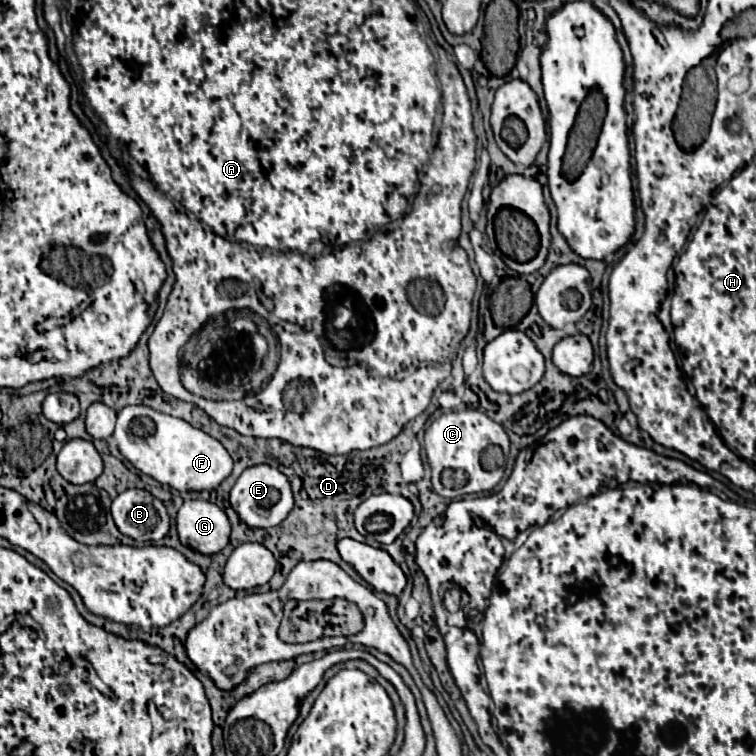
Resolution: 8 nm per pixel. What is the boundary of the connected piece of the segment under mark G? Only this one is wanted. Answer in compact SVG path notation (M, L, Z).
M185 500L175 522L179 540L201 554L217 554L229 544L229 518L217 504L209 500Z

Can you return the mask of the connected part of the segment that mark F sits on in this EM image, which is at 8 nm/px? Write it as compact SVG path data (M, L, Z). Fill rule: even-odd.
M145 404L125 406L117 412L113 438L119 452L137 470L179 492L215 490L233 470L233 460L219 440L211 438L199 428L193 428L181 418L173 418Z

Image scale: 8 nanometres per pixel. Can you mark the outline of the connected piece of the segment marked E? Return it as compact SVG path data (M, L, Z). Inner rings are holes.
M257 464L257 466L245 468L243 474L237 478L235 486L231 488L229 502L231 502L233 510L239 514L239 518L247 526L253 526L253 528L279 526L287 518L291 508L295 506L289 478L269 464Z

